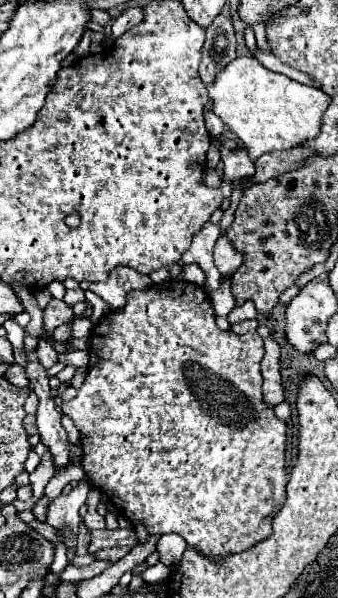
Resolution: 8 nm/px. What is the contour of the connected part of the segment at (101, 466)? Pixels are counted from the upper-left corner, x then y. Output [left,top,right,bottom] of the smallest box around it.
[63,280,287,562]

